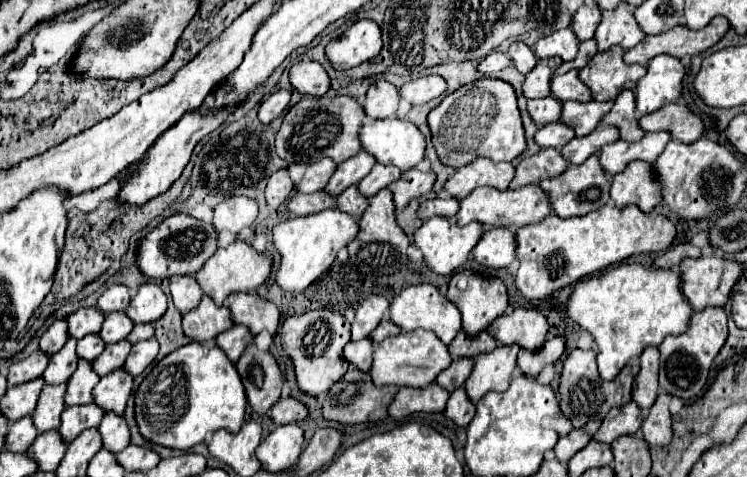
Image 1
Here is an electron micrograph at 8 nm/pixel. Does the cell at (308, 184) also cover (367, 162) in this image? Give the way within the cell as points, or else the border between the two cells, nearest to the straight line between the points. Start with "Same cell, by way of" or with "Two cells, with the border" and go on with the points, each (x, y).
Two cells, with the border (324, 190), (324, 187), (326, 187), (327, 182), (330, 180), (331, 174), (333, 174), (337, 166)

